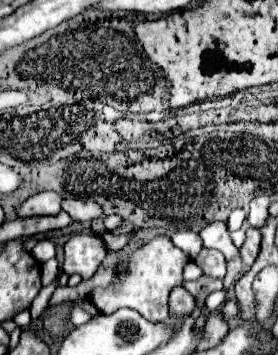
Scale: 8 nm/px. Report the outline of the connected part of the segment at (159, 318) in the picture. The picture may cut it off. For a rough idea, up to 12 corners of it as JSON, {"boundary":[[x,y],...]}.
{"boundary":[[155,236],[89,300],[103,314],[133,308],[167,320],[189,256]]}

